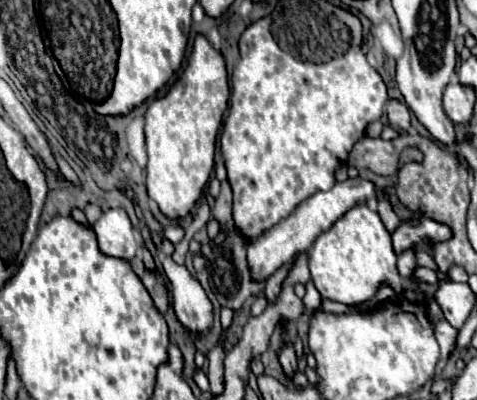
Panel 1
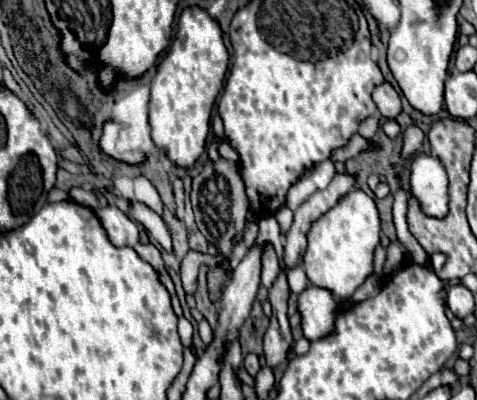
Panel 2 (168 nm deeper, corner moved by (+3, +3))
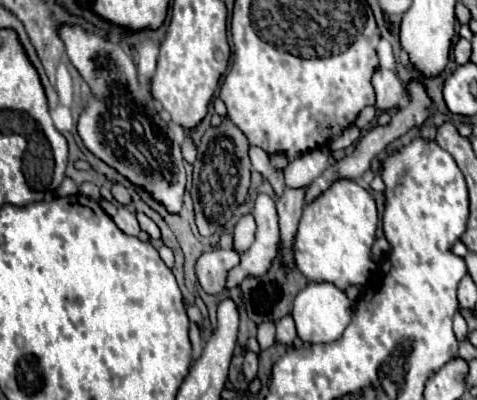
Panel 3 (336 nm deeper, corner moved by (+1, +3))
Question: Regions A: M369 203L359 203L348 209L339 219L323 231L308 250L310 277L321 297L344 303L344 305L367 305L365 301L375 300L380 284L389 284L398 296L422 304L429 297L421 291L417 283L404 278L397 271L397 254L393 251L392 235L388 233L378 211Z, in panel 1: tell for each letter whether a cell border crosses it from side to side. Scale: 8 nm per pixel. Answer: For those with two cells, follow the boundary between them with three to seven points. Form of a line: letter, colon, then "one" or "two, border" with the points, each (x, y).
A: one

